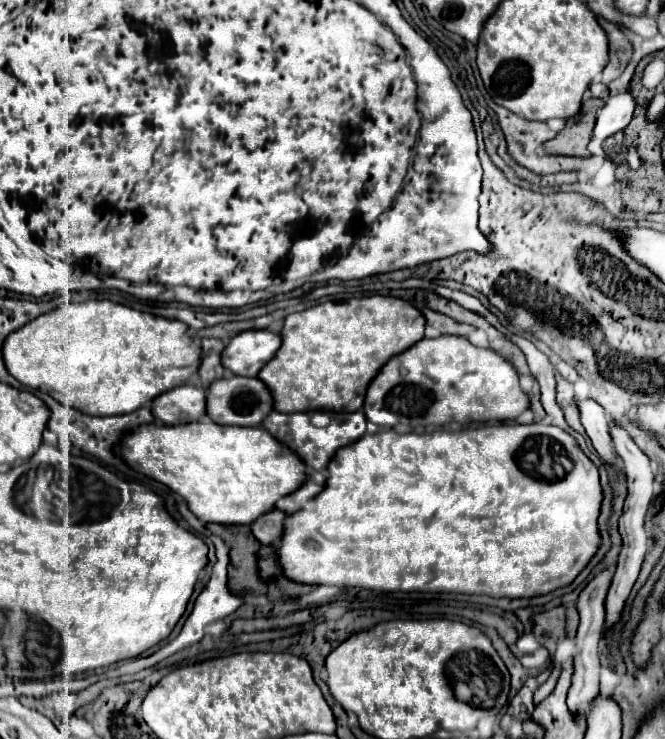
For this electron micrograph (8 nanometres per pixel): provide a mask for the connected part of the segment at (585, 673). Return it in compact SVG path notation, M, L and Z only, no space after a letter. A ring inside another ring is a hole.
M600 572L582 592L578 598L578 614L580 614L580 626L576 634L576 658L574 658L574 674L572 674L572 686L568 690L568 708L572 712L584 710L588 712L590 702L598 696L598 678L600 678L600 654L598 654L598 642L604 626L604 598L610 586L610 572Z

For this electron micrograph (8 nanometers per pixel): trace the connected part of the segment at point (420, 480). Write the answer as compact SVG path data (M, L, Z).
M504 420L500 422L488 421L484 423L470 423L460 425L458 423L444 424L444 426L432 426L432 428L416 428L410 430L410 426L396 426L396 428L386 428L384 432L378 434L364 434L364 440L360 440L360 444L354 444L352 448L348 448L348 452L340 452L340 456L336 456L336 460L332 460L332 468L330 470L330 478L328 478L328 488L324 488L324 492L312 500L312 504L308 504L308 508L302 508L300 512L288 516L286 520L286 528L284 528L284 538L282 538L282 546L280 546L280 566L284 568L284 574L294 580L294 582L302 582L302 584L328 584L328 586L358 586L358 588L368 588L368 590L382 590L382 592L456 592L456 594L480 594L480 596L492 596L492 598L534 598L534 596L542 596L548 592L554 592L558 588L564 588L568 584L574 582L574 578L586 568L586 564L592 560L592 556L598 552L600 544L602 544L602 536L600 536L600 528L598 528L598 516L600 516L600 508L602 508L602 486L600 486L600 474L598 468L592 464L592 460L580 450L578 442L564 432L558 426L544 426L538 422L529 424L516 423L514 420Z

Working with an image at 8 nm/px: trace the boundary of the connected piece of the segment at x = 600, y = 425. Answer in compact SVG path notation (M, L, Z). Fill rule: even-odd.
M576 396L576 406L580 410L580 418L582 418L582 426L586 428L586 434L590 436L594 448L598 450L598 454L602 456L602 460L616 464L616 452L612 448L612 440L608 434L608 416L606 410L592 398L580 398Z

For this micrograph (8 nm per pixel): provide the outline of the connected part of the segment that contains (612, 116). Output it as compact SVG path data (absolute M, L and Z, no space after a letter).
M630 92L608 98L608 102L598 112L596 126L594 126L594 132L592 132L592 140L604 142L612 134L624 130L632 120L634 106L636 104L634 104L634 98L630 96Z

